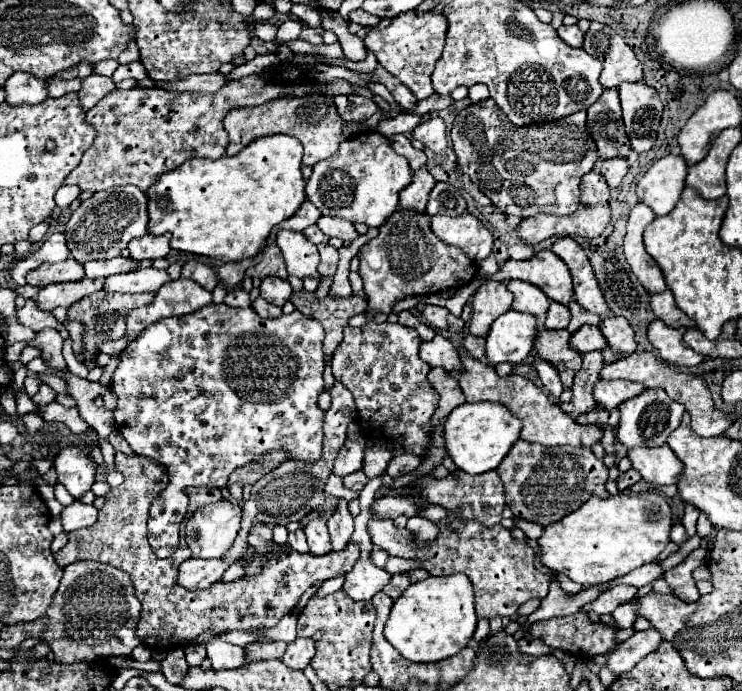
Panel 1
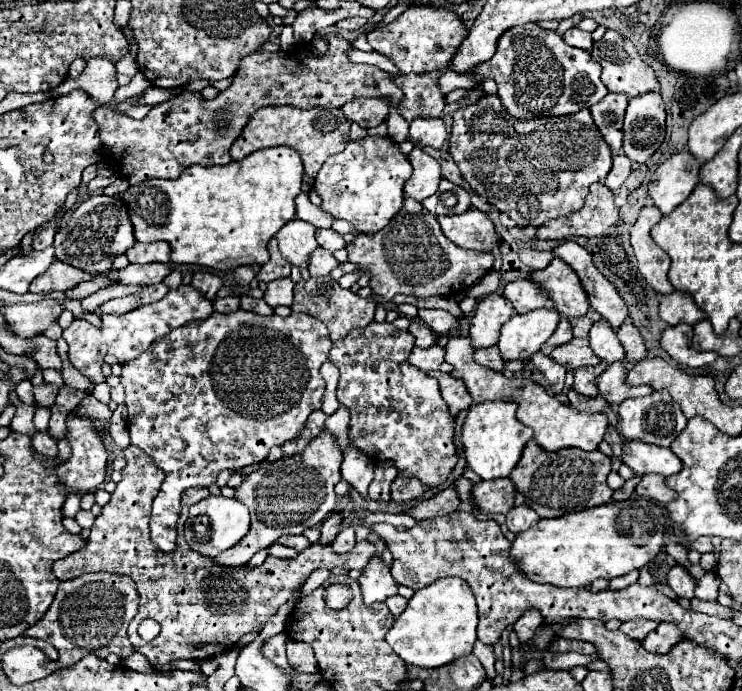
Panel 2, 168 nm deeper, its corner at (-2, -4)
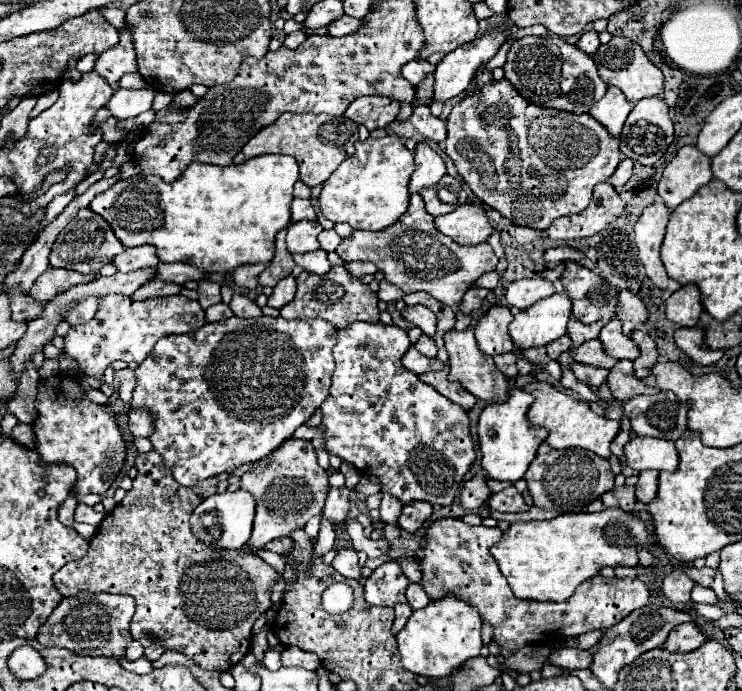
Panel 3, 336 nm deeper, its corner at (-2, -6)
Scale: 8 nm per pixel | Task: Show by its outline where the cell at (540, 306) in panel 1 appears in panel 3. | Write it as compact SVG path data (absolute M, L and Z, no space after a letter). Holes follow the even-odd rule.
M542 277L532 279L520 279L510 283L506 289L506 301L512 309L528 309L536 301L550 297L554 293L554 287L550 281L544 281Z

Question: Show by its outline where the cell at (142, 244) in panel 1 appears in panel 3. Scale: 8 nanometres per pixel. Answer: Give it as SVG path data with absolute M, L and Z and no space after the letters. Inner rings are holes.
M140 245L136 249L124 249L120 255L116 255L112 259L112 265L122 271L136 271L136 269L144 269L144 267L156 267L160 261L156 257L156 249L152 245Z

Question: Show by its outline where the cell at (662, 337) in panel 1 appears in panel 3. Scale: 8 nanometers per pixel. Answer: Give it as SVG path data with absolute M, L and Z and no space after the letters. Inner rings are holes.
M680 327L674 333L674 339L676 339L676 345L686 355L690 355L698 365L712 365L724 355L724 351L712 351L706 347L702 327Z

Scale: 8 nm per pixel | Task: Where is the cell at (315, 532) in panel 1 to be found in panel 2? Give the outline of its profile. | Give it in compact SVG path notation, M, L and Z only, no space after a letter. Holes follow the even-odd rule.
M332 515L332 517L324 519L322 525L320 525L320 541L318 543L330 545L334 541L334 537L338 535L340 525L342 525L342 517L340 515Z

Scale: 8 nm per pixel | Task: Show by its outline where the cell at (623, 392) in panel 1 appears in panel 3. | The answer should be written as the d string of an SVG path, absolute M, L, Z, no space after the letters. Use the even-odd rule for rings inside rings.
M618 361L616 367L610 369L608 375L608 385L616 401L628 401L636 395L650 395L656 393L656 389L644 385L636 375L632 361Z

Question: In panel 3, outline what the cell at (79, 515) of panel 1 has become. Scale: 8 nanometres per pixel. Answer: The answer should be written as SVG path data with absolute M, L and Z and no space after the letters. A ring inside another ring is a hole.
M78 503L76 511L74 511L74 519L78 523L90 523L90 525L100 525L100 521L106 517L106 513L96 513L92 507L84 505L84 503Z

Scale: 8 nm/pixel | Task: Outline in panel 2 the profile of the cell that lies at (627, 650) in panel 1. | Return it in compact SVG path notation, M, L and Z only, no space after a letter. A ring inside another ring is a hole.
M660 623L652 633L646 635L642 647L650 653L668 653L678 641L682 641L680 629L674 623Z

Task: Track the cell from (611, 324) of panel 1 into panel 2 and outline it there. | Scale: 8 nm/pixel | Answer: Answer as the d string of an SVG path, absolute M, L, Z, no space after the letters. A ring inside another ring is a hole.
M626 321L626 323L616 331L616 335L618 335L618 339L620 339L620 343L622 343L624 351L626 351L626 355L624 355L624 359L622 359L626 365L632 365L632 363L638 363L638 361L644 359L644 355L646 355L644 339L640 337L638 329L636 329L630 321Z

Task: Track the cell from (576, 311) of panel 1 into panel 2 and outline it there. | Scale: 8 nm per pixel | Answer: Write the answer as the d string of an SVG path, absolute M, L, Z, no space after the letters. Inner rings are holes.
M590 309L584 317L572 317L572 319L568 319L568 321L572 323L574 337L588 337L588 331L590 331L592 323L596 323L596 321L600 321L600 319L602 319L602 317L600 317L594 309Z

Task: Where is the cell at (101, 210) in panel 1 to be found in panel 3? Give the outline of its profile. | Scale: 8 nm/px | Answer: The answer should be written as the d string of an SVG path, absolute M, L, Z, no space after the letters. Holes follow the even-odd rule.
M82 209L58 235L58 239L52 245L50 251L50 265L52 267L62 267L62 269L72 269L78 273L98 273L106 263L114 259L114 255L122 253L124 247L108 227L108 223L92 213L90 209Z

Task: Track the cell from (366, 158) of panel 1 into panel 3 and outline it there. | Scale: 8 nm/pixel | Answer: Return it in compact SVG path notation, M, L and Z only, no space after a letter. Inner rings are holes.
M398 135L380 139L368 137L356 143L356 153L340 163L320 193L320 207L334 223L348 223L352 229L380 231L394 225L408 209L408 181L414 171L414 155Z

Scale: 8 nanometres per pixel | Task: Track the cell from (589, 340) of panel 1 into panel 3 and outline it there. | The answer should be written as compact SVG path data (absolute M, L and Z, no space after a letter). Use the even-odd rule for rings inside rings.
M612 319L604 325L604 329L600 333L600 341L604 343L604 351L610 357L634 361L640 355L640 349L636 347L636 343L622 333L622 323L618 319Z

